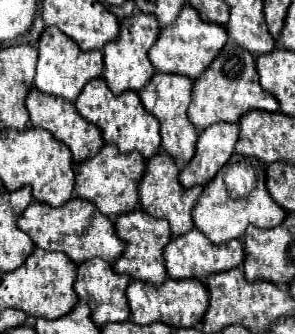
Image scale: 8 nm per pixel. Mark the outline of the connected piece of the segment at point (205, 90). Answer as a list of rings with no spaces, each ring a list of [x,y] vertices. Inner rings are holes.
[[[228,39],[228,43],[222,47],[222,51],[216,55],[216,59],[208,65],[208,69],[194,81],[192,87],[192,101],[188,107],[188,119],[190,123],[202,131],[214,123],[226,121],[226,123],[236,123],[240,115],[252,109],[262,109],[262,111],[278,111],[278,103],[272,95],[268,95],[258,79],[256,79],[256,61],[250,51],[240,47],[236,41]]]

